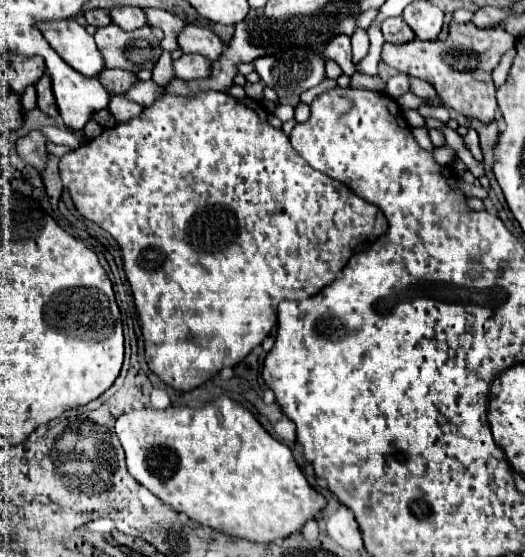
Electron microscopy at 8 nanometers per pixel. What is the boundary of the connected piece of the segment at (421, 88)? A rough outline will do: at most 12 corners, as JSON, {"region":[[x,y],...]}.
{"region":[[411,78],[411,92],[421,98],[435,98],[429,82]]}

